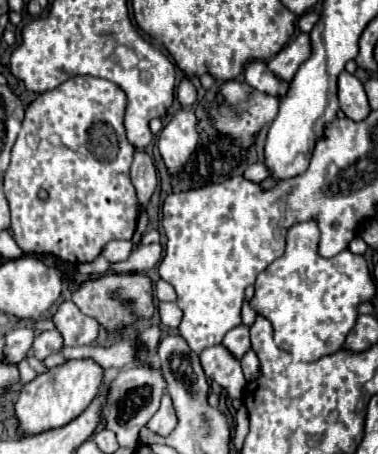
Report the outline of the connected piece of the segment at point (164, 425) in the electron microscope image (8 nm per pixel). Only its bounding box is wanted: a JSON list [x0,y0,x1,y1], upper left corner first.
[147,395,177,437]

